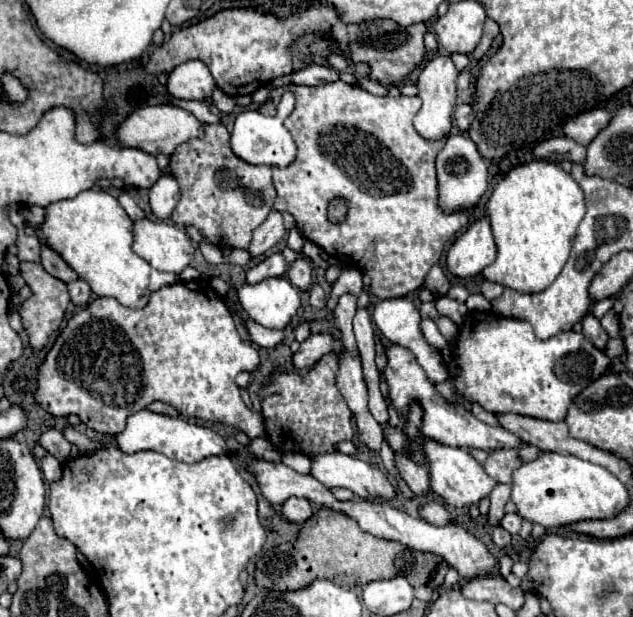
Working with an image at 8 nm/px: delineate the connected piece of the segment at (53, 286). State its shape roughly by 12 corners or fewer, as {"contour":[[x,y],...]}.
{"contour":[[41,264],[19,270],[33,296],[19,304],[29,344],[41,350],[69,306],[67,284]]}

